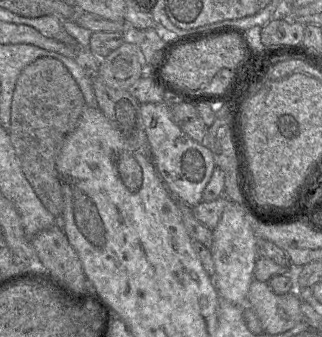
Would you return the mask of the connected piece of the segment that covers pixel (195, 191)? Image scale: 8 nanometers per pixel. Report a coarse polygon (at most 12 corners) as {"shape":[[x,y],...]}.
{"shape":[[164,102],[140,112],[159,176],[176,199],[202,201],[212,152]]}

